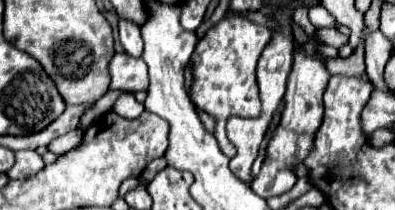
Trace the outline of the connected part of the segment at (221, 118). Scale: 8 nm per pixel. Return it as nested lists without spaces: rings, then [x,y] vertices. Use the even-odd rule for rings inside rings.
[[[232,16],[229,19],[221,19],[217,27],[209,29],[207,35],[197,43],[197,49],[193,53],[195,81],[191,89],[191,101],[199,109],[205,109],[217,119],[215,139],[227,157],[233,157],[233,149],[235,149],[235,145],[225,135],[227,119],[231,115],[239,115],[239,117],[261,115],[261,99],[259,99],[255,69],[269,41],[271,41],[271,31],[267,27],[257,25],[247,17]]]

